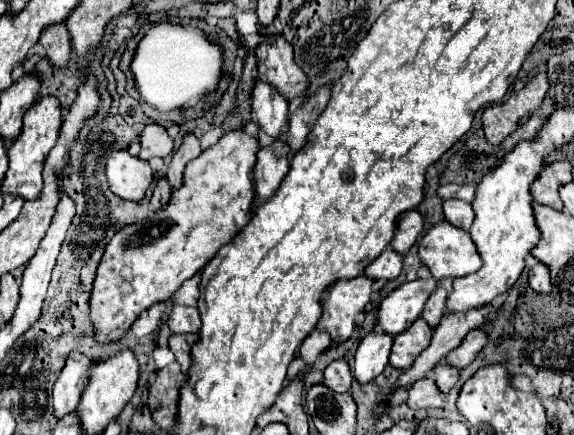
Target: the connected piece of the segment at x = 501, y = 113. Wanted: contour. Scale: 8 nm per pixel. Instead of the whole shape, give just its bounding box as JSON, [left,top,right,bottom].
[485,74,549,146]

